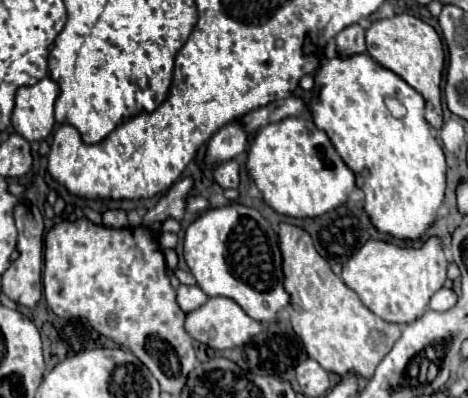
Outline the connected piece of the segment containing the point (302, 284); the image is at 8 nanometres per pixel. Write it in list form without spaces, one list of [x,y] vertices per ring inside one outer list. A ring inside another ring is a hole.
[[[279,223],[277,239],[283,255],[283,287],[291,297],[285,309],[291,315],[291,325],[303,341],[307,355],[335,375],[353,369],[359,377],[371,377],[381,357],[389,353],[401,335],[401,325],[387,323],[369,311],[357,293],[331,271],[329,263],[317,253],[311,235],[305,229]]]

